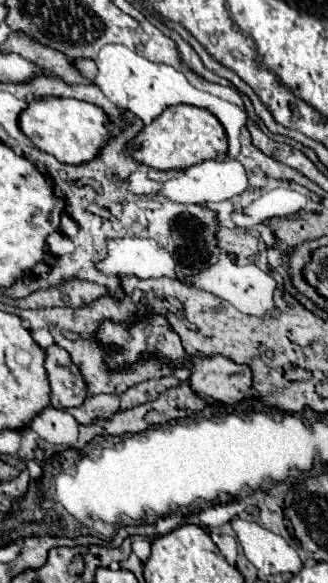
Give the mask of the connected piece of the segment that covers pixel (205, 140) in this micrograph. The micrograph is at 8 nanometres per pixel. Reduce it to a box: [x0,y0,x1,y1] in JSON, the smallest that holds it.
[131,106,227,170]

